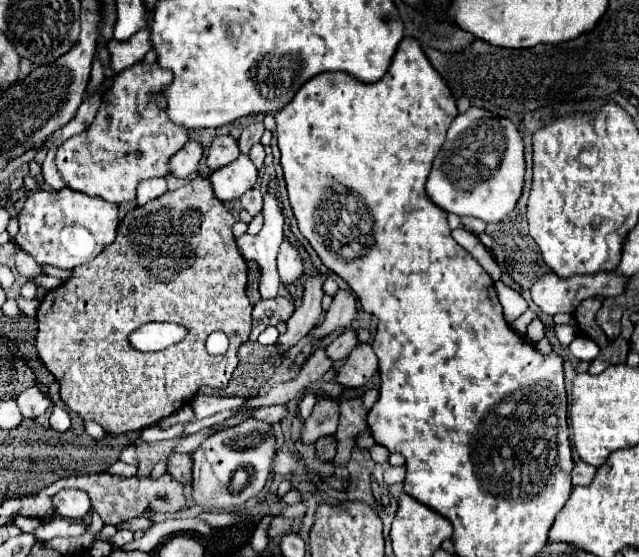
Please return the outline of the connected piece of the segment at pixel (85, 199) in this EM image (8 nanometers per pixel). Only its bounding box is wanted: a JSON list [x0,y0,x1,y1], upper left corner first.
[16,187,118,269]

